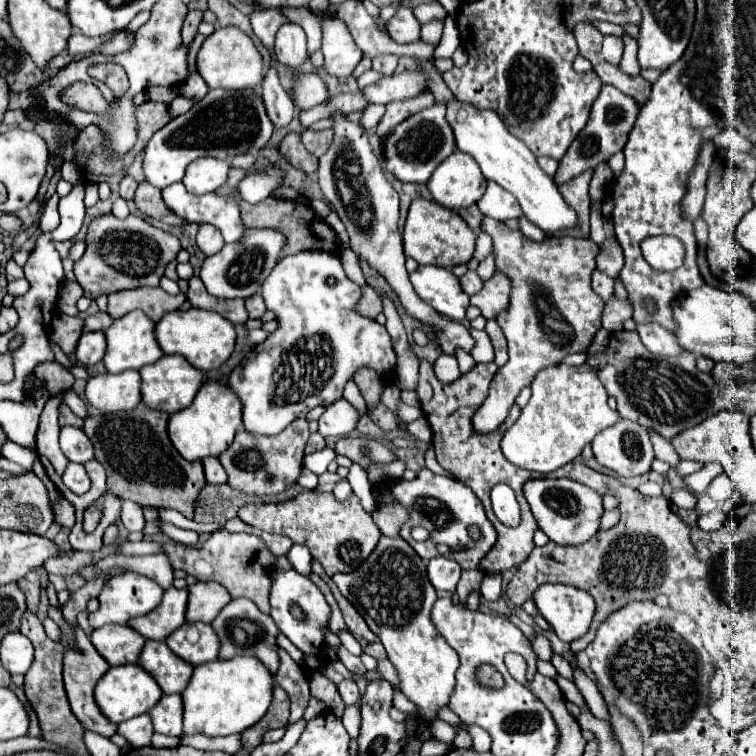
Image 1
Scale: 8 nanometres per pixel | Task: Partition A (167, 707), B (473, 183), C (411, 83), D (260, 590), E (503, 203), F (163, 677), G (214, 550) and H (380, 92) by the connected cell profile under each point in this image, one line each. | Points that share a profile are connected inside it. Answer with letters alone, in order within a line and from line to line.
A
B
C H
D G
E
F

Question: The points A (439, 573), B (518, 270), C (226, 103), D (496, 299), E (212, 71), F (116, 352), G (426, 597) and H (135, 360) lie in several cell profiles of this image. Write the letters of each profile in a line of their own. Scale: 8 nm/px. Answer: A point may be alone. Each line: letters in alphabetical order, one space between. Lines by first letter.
A
B
C
D
E
F H
G

